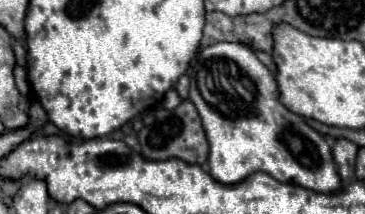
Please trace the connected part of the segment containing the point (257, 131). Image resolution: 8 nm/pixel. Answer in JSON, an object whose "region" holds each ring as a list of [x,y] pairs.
{"region":[[[218,42],[200,52],[200,60],[206,72],[190,72],[190,100],[200,112],[208,142],[210,142],[210,176],[220,184],[238,184],[254,172],[266,172],[278,182],[296,184],[320,194],[334,194],[342,188],[340,174],[336,170],[332,150],[326,140],[310,128],[302,116],[290,112],[280,102],[280,90],[274,74],[256,58],[256,54],[244,44]]]}

